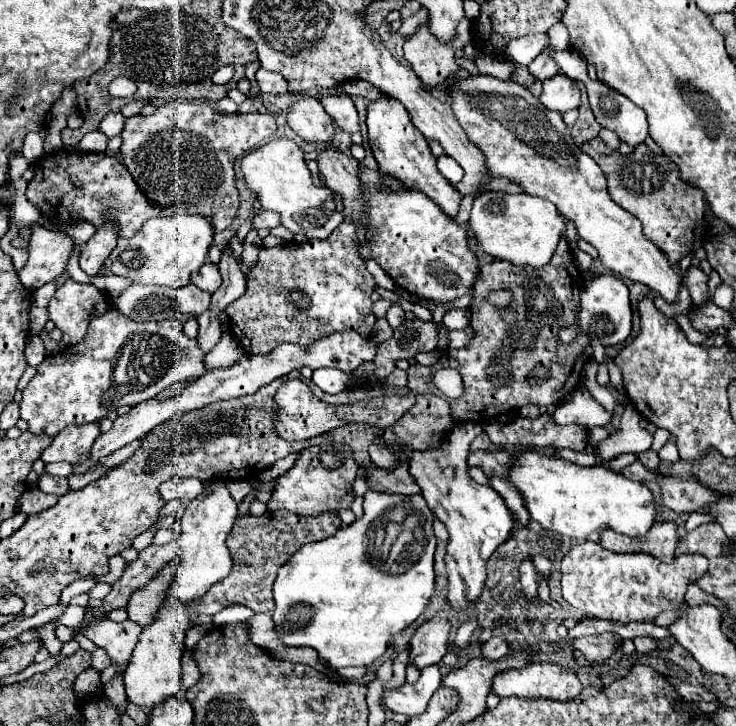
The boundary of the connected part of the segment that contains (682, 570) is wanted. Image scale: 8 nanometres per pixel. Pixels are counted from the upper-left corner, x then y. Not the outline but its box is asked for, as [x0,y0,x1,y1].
[563,543,707,623]

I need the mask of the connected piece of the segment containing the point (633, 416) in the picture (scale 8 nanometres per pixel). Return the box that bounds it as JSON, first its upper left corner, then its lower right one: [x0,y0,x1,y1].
[585,405,653,463]

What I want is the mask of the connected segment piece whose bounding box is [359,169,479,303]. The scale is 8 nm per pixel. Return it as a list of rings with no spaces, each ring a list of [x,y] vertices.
[[[361,169],[361,185],[363,193],[369,203],[369,221],[373,225],[373,239],[369,241],[369,249],[375,257],[375,261],[385,269],[387,275],[405,291],[411,295],[417,295],[419,299],[433,299],[433,301],[455,301],[463,295],[469,295],[473,291],[473,283],[479,277],[479,259],[469,249],[469,237],[467,237],[467,223],[457,223],[449,215],[443,213],[443,209],[431,201],[427,195],[419,191],[405,191],[405,193],[389,193],[381,189],[381,173],[373,169]]]

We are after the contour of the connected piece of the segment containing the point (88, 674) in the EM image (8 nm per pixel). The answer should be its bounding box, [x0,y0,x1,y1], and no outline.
[75,669,99,701]

